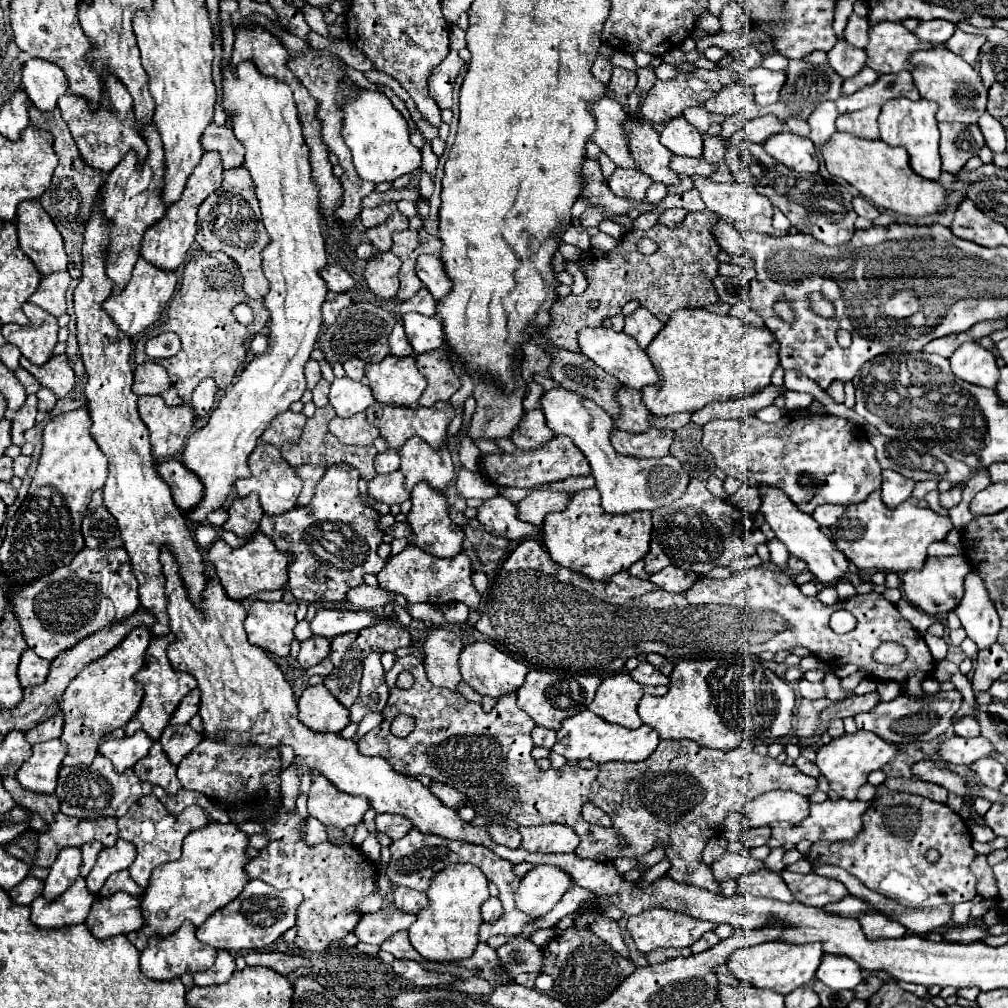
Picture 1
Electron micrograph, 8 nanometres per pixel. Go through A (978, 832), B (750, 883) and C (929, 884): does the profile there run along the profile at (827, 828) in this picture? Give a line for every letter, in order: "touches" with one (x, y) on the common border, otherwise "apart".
A: apart
B: apart
C: touches (857, 835)

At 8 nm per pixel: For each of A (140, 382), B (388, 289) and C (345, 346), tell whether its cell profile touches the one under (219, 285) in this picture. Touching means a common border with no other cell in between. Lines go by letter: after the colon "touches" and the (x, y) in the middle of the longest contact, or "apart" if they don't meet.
A: touches (165, 370)
B: apart
C: apart

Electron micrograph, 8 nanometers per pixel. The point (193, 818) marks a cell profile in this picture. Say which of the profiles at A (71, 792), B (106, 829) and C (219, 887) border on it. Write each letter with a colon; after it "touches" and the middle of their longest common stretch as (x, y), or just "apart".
A: touches (129, 808)
B: touches (117, 828)
C: touches (180, 853)

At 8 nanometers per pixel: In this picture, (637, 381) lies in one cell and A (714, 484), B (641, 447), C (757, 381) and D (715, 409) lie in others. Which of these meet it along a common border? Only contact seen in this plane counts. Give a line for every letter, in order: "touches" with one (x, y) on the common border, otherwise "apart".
A: apart
B: apart
C: touches (655, 370)
D: apart

